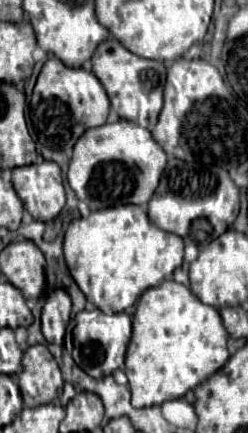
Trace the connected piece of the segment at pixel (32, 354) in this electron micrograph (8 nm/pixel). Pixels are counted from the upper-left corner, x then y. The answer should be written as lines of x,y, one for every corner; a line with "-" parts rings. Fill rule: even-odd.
31,346
23,356
23,372
19,374
19,390
25,406
41,406
55,402
61,394
61,370
47,346

